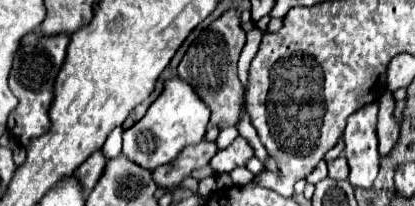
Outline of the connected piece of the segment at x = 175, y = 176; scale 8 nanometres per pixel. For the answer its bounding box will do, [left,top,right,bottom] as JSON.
[151,142,217,190]

